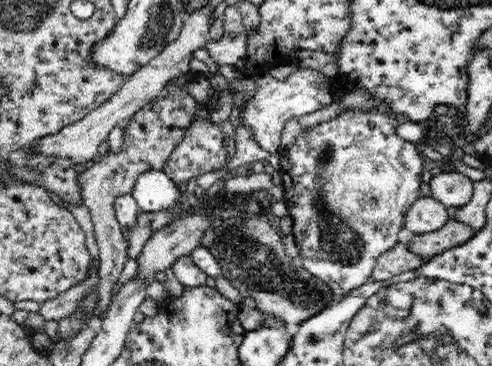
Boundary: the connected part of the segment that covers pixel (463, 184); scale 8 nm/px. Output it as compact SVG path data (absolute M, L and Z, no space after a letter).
M435 171L429 182L430 196L446 207L465 206L473 194L473 181L457 171Z

